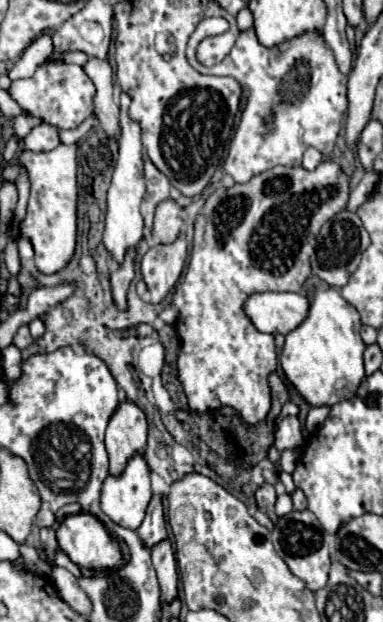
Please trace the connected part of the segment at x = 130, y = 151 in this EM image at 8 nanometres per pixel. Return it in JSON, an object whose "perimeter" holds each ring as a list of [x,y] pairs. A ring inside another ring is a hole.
{"perimeter":[[[122,92],[120,96],[120,124],[122,124],[122,134],[118,140],[120,146],[120,156],[114,168],[114,176],[112,176],[112,184],[108,188],[108,210],[106,210],[106,228],[104,228],[104,236],[102,236],[102,244],[104,248],[112,254],[112,258],[120,264],[124,262],[124,254],[130,248],[136,248],[140,244],[140,240],[144,238],[144,218],[140,214],[140,202],[142,196],[146,192],[146,184],[144,184],[144,172],[142,172],[142,140],[140,140],[140,126],[130,120],[128,116],[128,106],[130,106],[130,98],[128,94]]]}

